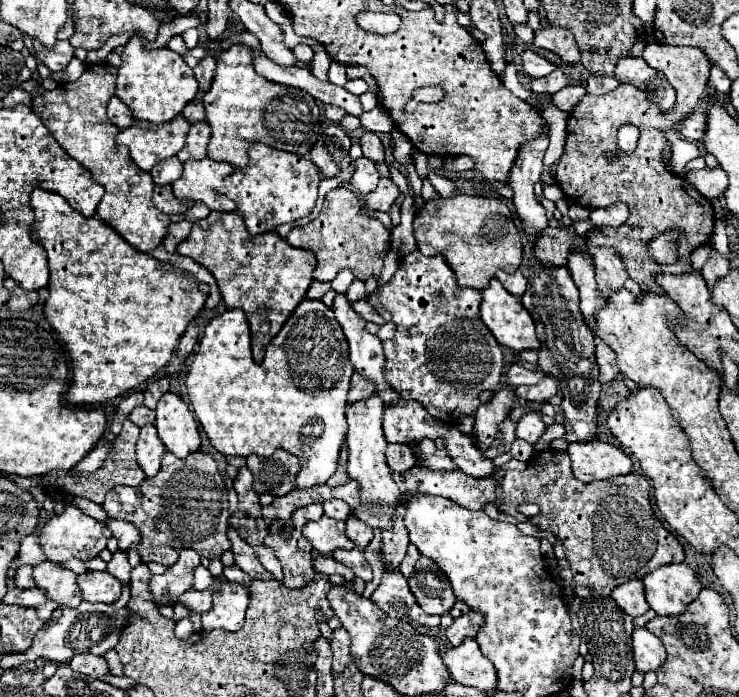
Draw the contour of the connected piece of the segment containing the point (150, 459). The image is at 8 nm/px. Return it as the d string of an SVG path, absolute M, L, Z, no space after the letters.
M153 425L141 427L141 435L137 441L137 463L145 471L145 475L153 477L159 471L163 455L165 455L165 447L155 427Z

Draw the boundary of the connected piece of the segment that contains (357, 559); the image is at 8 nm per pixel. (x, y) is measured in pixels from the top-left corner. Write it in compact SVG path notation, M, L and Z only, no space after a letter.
M335 549L335 551L333 551L333 557L335 557L339 563L347 565L349 569L353 569L353 573L355 573L357 577L361 577L365 583L369 583L369 581L373 579L373 571L371 571L367 559L363 557L363 551L359 551L359 549L351 549L351 551Z

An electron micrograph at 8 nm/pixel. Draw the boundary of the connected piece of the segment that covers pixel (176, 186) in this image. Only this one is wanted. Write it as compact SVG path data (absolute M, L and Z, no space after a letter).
M207 157L199 161L185 161L181 179L173 183L173 193L177 199L203 201L211 211L235 211L235 203L217 191L224 179L215 177L223 177L225 171L235 169Z

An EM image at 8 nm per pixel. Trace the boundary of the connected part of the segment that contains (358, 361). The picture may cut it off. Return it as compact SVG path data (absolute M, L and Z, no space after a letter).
M341 293L337 295L335 305L333 305L333 311L335 311L335 319L337 319L339 325L343 327L345 339L347 339L347 343L349 343L349 363L351 363L351 367L353 367L359 375L363 375L363 379L367 379L369 383L375 385L373 395L377 395L377 397L383 401L385 407L397 405L401 397L399 397L399 393L387 383L387 379L385 379L385 375L383 375L383 371L385 371L385 357L383 357L381 341L379 341L375 335L371 335L371 333L365 331L365 321L359 319L359 315L355 315L355 311L353 311L353 307L347 303L345 295L341 295Z

